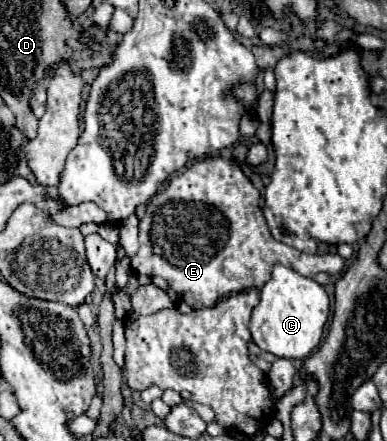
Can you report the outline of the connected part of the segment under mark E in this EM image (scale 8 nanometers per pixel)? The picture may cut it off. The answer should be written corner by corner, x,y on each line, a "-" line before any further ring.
213,157
191,163
181,175
169,181
165,191
157,193
147,203
147,213
139,221
139,251
131,259
131,269
139,275
163,277
169,287
173,287
175,293
193,309
213,307
217,301
233,293
241,293
243,289
261,289
269,281
271,269
275,265
291,267
305,277
315,277
321,271
329,275
343,273
345,259
339,255
309,255
275,241
267,231
259,197
259,191
233,159

